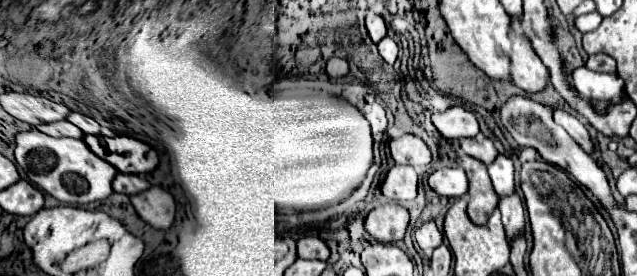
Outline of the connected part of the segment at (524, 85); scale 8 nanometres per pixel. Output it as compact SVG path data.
M510 31L510 79L516 87L536 93L546 87L548 69L542 65L542 61L536 57L530 41L516 31Z

